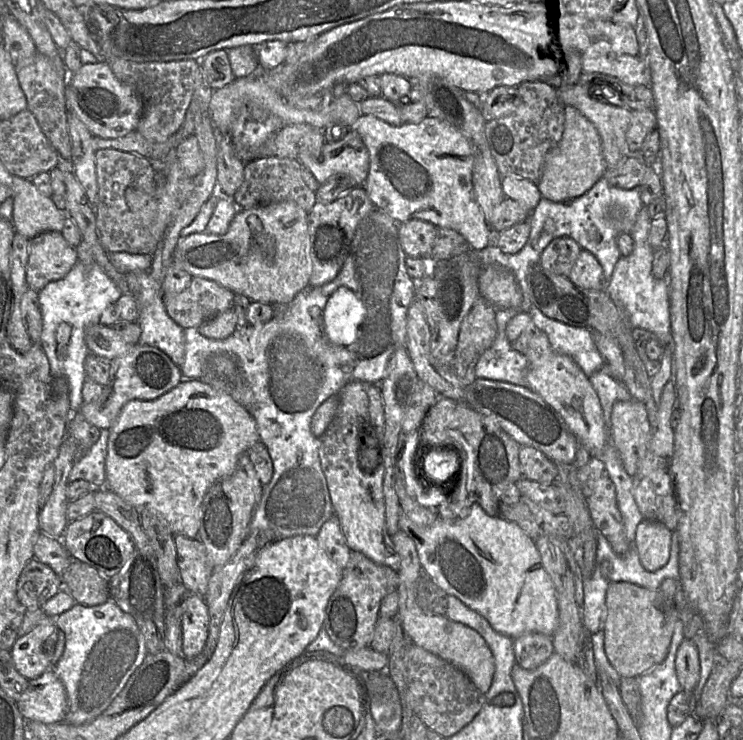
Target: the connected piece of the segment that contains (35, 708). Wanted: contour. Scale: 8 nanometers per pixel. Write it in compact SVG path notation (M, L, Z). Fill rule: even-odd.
M53 668L29 680L26 690L16 701L24 720L45 724L65 722L67 697L64 685Z

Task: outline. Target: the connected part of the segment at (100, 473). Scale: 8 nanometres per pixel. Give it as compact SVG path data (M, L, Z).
M101 430L100 437L89 452L75 462L70 473L69 482L85 480L96 488L106 487L105 462L110 430Z

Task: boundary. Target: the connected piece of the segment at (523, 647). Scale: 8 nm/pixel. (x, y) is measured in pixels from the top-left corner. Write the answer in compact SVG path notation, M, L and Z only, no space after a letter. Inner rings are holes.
M538 632L514 638L513 649L516 663L526 670L536 669L554 653L552 636Z

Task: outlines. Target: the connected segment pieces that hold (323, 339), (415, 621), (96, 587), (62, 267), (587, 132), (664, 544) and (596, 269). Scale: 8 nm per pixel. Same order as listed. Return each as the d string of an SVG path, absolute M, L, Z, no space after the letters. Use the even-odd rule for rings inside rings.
M374 208L358 224L351 242L349 255L338 275L332 281L322 286L311 287L308 285L305 289L295 295L293 300L285 306L282 312L275 313L274 310L274 317L262 326L246 326L243 329L237 327L236 331L231 336L219 340L204 337L198 332L198 329L190 328L184 330L185 359L183 364L180 366L184 379L200 379L203 374L205 361L210 356L228 353L237 359L238 366L254 395L251 407L247 407L246 410L255 419L259 440L264 443L271 457L273 463L273 477L267 485L263 486L262 497L251 519L250 533L270 531L273 533L275 541L298 535L310 535L316 537L322 525L334 515L326 477L323 473L320 462L320 438L313 435L311 431L311 420L318 407L329 397L338 394L346 384L352 381L380 384L386 375L388 363L393 353L400 347L406 347L407 313L410 304L416 297L416 283L408 275L406 270L405 259L407 255L403 251L399 240L398 226L399 222L392 219L382 210Z
M399 530L391 536L395 550L400 556L400 568L397 571L399 583L398 619L412 644L439 656L461 669L474 683L477 689L486 694L492 684L495 663L492 652L484 638L474 629L448 619L445 615L424 612L416 603L417 581L421 576L421 563L413 540Z
M72 559L62 575L65 588L76 603L96 606L110 599L109 580L98 570L79 560Z
M45 232L32 238L29 244L26 281L28 287L39 292L47 284L65 277L77 264L76 249L68 244L60 232Z
M564 107L564 129L557 145L547 155L541 177L536 183L541 197L553 202L571 201L591 188L608 165L601 151L601 138L595 126L575 107Z
M643 520L638 525L635 545L645 570L656 572L667 565L672 540L673 533L658 522Z
M586 250L580 251L567 278L574 285L584 289L603 290L607 284L601 265Z

